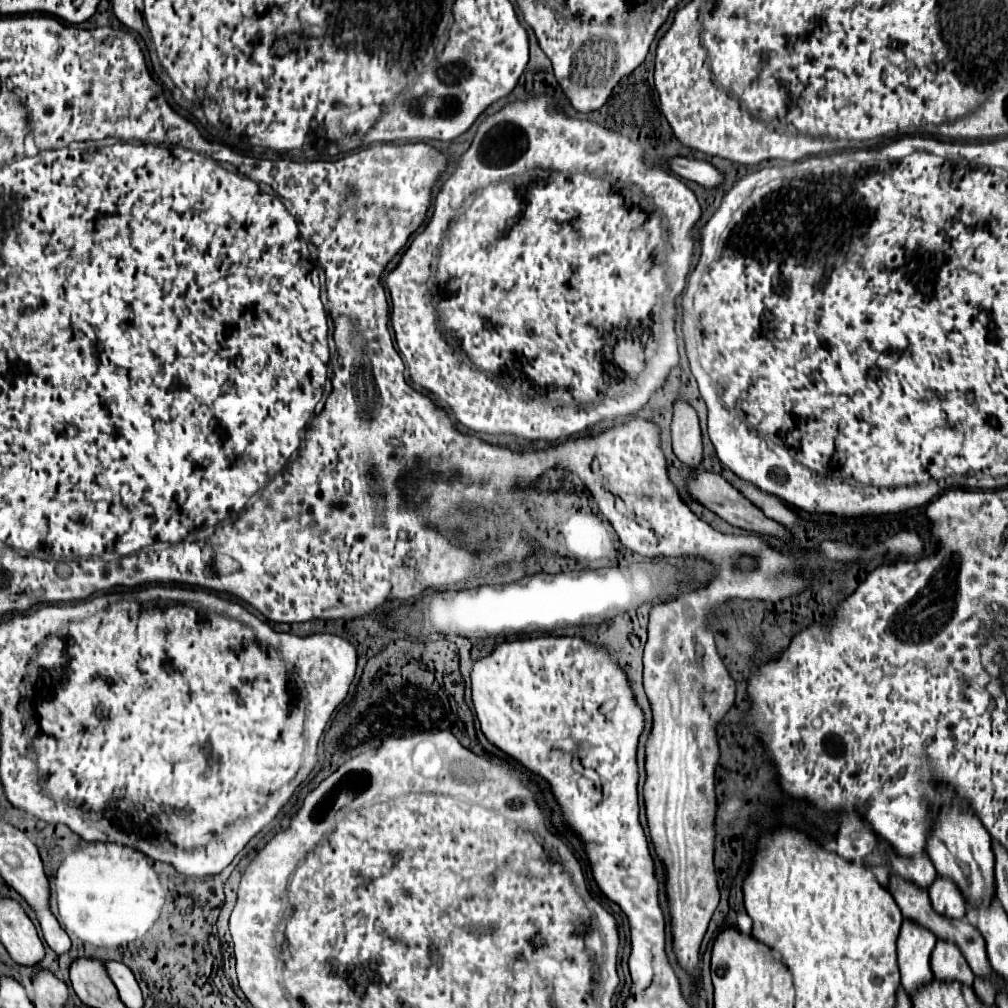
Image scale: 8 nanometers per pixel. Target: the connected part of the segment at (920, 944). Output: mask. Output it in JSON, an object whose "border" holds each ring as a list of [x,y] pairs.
{"border":[[[904,919],[896,943],[898,953],[898,969],[900,981],[908,995],[912,995],[922,983],[932,981],[930,969],[930,953],[934,949],[936,935],[926,927],[912,923],[912,919]]]}

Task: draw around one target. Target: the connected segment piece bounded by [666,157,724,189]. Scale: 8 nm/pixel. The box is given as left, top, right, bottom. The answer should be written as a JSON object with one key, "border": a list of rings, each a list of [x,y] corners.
{"border":[[[672,157],[672,159],[666,161],[666,165],[676,175],[680,175],[684,179],[690,179],[690,181],[696,181],[706,189],[718,187],[724,181],[724,177],[706,161],[694,161],[694,159],[686,159],[686,157]]]}

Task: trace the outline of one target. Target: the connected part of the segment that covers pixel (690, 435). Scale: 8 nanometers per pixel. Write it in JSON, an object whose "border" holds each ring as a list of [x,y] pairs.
{"border":[[[684,399],[674,401],[672,417],[672,449],[674,455],[690,467],[692,473],[702,469],[702,433],[694,407]]]}

